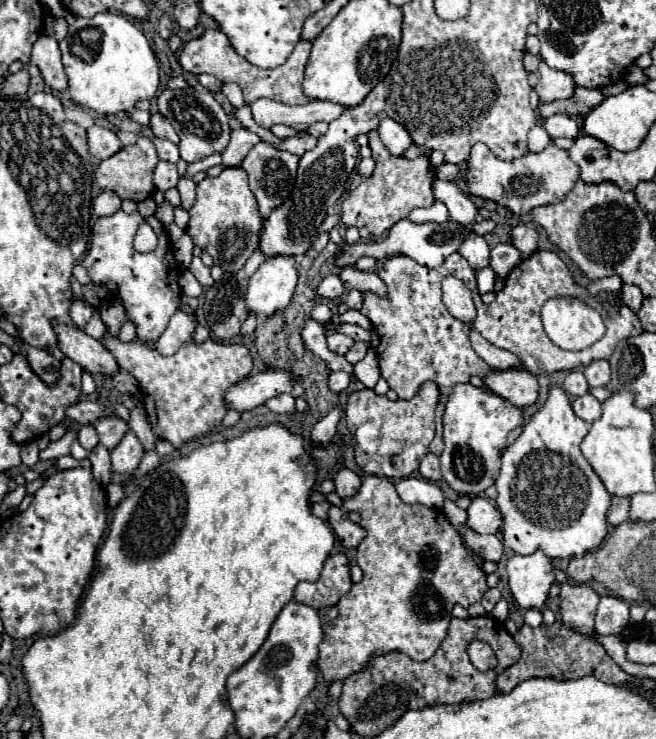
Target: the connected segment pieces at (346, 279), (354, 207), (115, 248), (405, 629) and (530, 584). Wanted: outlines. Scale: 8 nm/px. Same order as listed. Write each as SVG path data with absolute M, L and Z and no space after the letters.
M354 266L342 268L342 272L338 274L342 278L342 282L346 284L348 290L358 290L358 292L374 292L378 296L386 296L386 286L382 282L382 278L370 270L370 272L360 272Z
M372 130L368 136L370 136L370 148L372 148L372 158L376 162L376 168L368 180L358 184L346 196L346 200L342 202L340 222L346 228L366 226L370 230L370 234L378 238L378 236L384 236L398 220L408 218L408 214L414 208L428 208L434 204L434 196L432 196L434 172L432 172L426 156L418 156L416 160L396 158L384 148L376 130Z
M122 210L108 218L98 218L92 228L92 244L82 258L82 266L88 270L92 282L106 284L126 306L130 320L138 326L138 338L142 342L154 342L166 330L170 316L178 310L182 292L178 284L178 264L162 222L158 222L154 216L146 220L158 236L156 250L146 254L134 250L134 236L142 222L144 218L138 212L126 214Z
M366 476L360 490L352 498L342 500L342 508L362 516L360 526L366 530L366 538L358 544L356 562L362 568L364 578L360 584L354 584L346 596L340 598L340 614L324 624L318 668L328 684L364 670L374 656L388 652L402 652L412 660L428 660L446 638L454 604L468 608L470 604L480 602L488 590L486 574L480 570L474 554L462 544L460 534L454 530L444 512L426 508L422 504L404 504L388 478Z
M534 552L530 556L514 554L508 560L508 586L520 608L542 608L548 590L554 582L552 560L544 552Z

